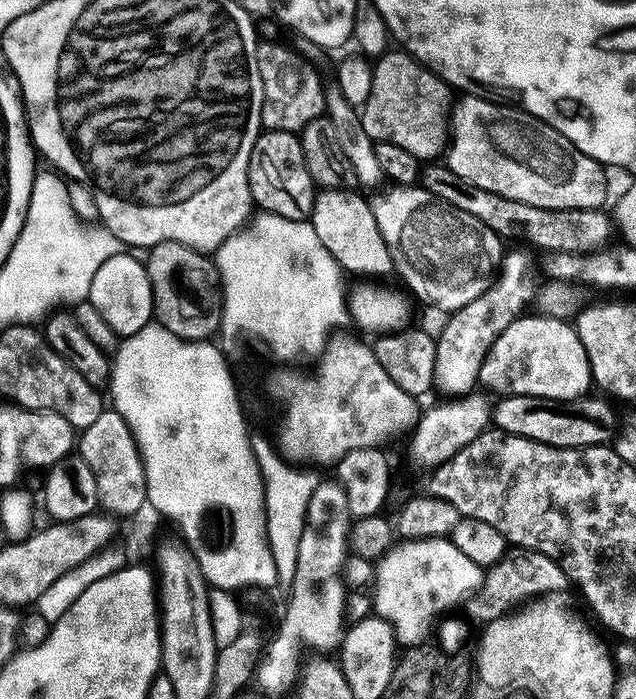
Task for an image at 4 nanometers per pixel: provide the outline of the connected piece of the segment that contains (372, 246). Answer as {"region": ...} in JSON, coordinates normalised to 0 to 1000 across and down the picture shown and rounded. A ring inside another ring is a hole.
{"region":[[[516,266],[495,276],[487,318],[506,340],[506,352],[525,368],[536,385],[553,389],[604,389],[616,383],[607,346],[588,318],[585,293],[560,275],[539,275],[539,268]]]}

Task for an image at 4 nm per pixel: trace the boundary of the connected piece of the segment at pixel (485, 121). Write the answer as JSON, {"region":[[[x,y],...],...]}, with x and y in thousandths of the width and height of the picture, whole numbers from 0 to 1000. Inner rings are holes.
{"region":[[[755,134],[731,136],[715,147],[714,165],[708,179],[708,210],[701,217],[701,233],[714,249],[745,260],[758,272],[789,278],[789,283],[808,283],[833,295],[854,298],[940,298],[948,299],[950,285],[956,280],[956,252],[951,236],[934,226],[915,220],[896,197],[877,192],[846,167],[824,159],[822,153],[797,155],[792,149],[778,149],[778,142]]]}

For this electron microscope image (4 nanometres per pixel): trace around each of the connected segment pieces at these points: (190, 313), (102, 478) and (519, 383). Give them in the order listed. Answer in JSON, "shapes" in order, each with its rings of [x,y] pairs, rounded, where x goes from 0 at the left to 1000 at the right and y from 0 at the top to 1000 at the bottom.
{"shapes":[[[[256,343],[231,356],[230,382],[241,421],[244,462],[288,486],[321,489],[349,469],[352,426],[346,391],[322,362],[272,343]]],[[[165,587],[154,592],[153,601],[140,612],[124,619],[123,649],[148,678],[151,714],[165,734],[178,740],[208,741],[215,731],[228,725],[226,658],[220,652],[204,609],[198,609],[198,604],[186,591],[179,587]]],[[[819,451],[761,508],[753,548],[786,567],[851,567],[855,572],[914,571],[932,548],[931,526],[904,468],[892,456]]]]}

